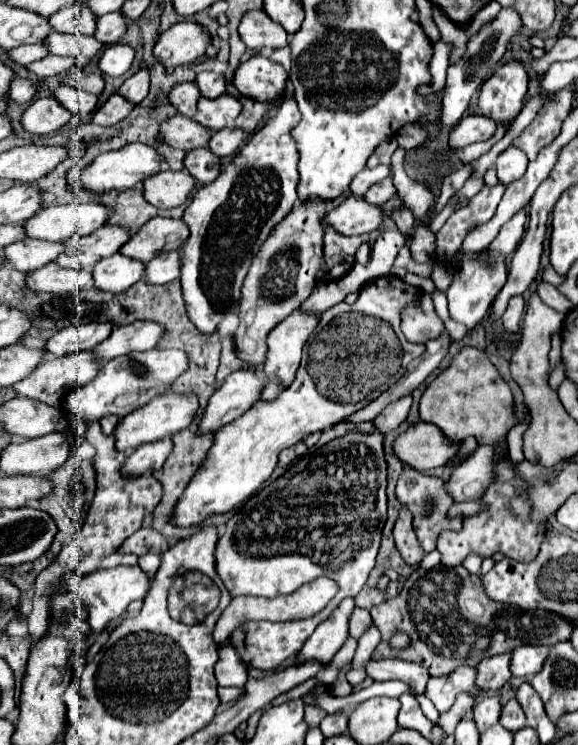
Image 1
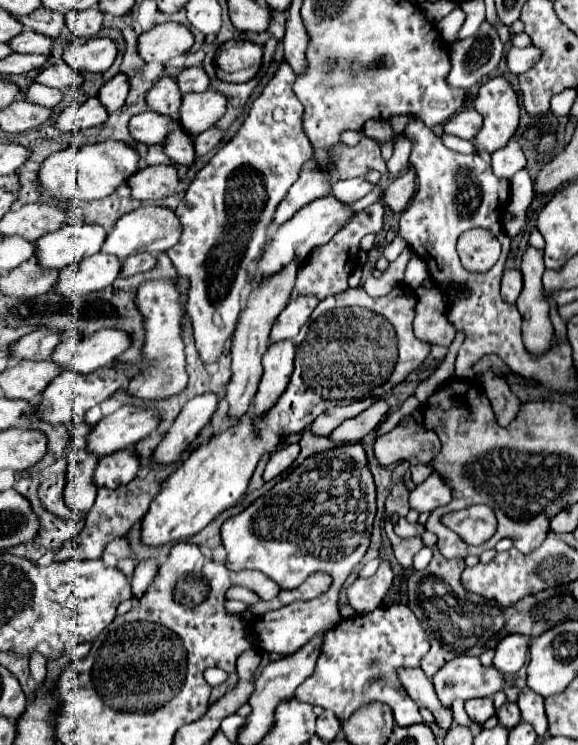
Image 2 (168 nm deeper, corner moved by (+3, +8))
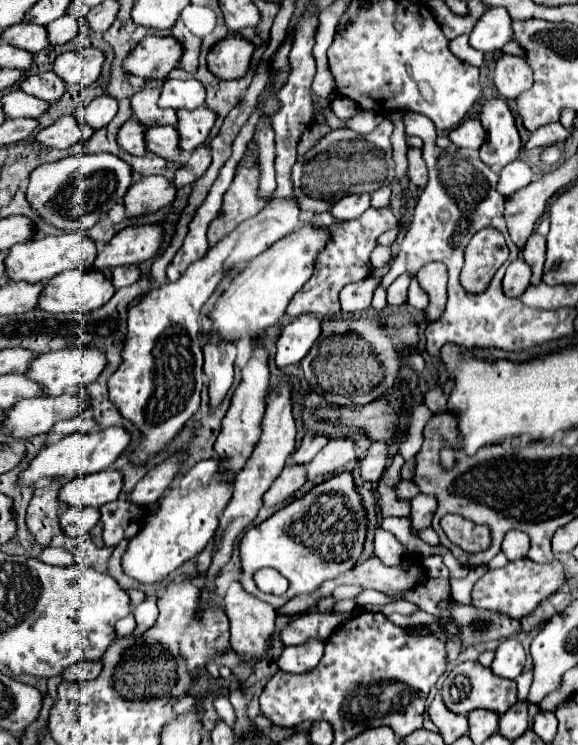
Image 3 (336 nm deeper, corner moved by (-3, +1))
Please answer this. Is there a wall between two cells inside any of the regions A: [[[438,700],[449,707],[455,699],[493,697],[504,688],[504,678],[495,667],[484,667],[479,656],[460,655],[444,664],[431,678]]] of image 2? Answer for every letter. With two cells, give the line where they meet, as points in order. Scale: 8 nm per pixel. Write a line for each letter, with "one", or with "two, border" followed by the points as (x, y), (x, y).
A: one

